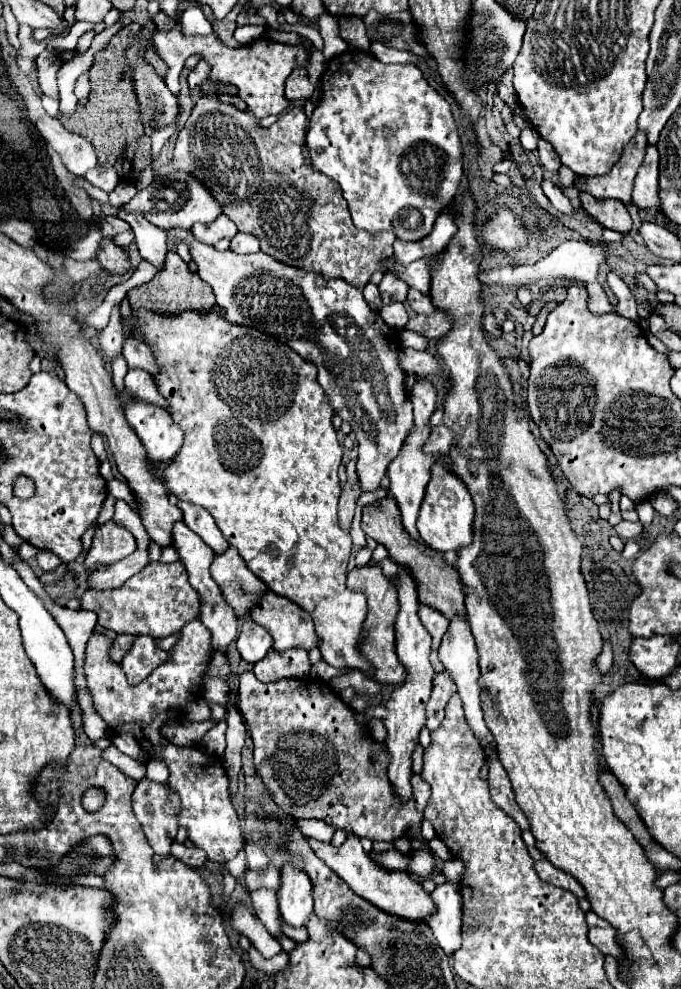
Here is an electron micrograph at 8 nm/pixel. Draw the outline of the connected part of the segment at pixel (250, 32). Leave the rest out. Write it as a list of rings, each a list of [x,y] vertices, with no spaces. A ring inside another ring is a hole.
[[[246,24],[238,26],[234,32],[234,38],[242,45],[245,45],[255,38],[260,38],[265,33],[266,27]]]

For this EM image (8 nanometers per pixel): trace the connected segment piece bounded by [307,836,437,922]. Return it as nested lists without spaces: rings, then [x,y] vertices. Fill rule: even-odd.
[[[349,836],[345,840],[345,844],[339,847],[333,846],[331,843],[320,842],[310,837],[307,837],[307,841],[315,854],[343,882],[347,882],[347,886],[357,896],[365,898],[367,902],[371,902],[379,910],[383,910],[383,912],[387,912],[391,916],[397,916],[401,920],[409,920],[409,922],[427,922],[427,918],[437,912],[431,896],[409,874],[387,874],[387,870],[379,870],[379,866],[375,866],[375,862],[371,862],[369,854],[365,854],[365,850],[361,848],[359,836]]]

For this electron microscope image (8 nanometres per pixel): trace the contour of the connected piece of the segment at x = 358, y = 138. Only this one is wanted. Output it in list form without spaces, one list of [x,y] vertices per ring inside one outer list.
[[[347,48],[329,60],[321,84],[321,100],[307,132],[313,166],[341,186],[355,226],[369,232],[391,230],[401,240],[425,238],[439,210],[455,198],[463,178],[463,146],[449,102],[429,86],[417,66],[383,64],[357,48]]]

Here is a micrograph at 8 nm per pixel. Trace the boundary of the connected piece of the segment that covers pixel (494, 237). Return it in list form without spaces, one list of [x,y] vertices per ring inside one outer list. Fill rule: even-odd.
[[[499,208],[497,214],[479,228],[483,240],[495,248],[519,248],[531,240],[527,230],[521,226],[521,218],[511,214],[509,208]]]

